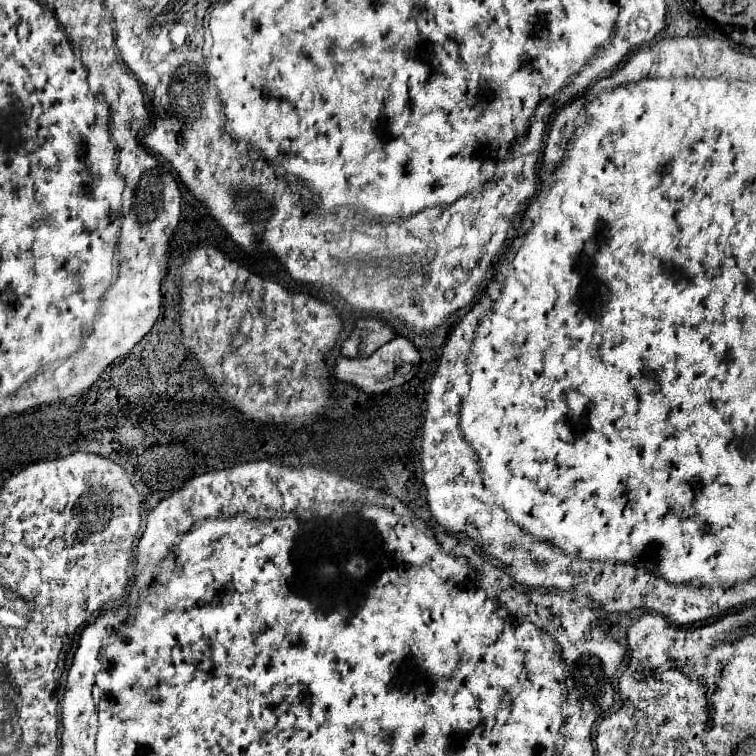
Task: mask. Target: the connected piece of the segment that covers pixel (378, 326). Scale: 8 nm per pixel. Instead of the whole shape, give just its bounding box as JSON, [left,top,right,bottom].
[342,320,394,358]

